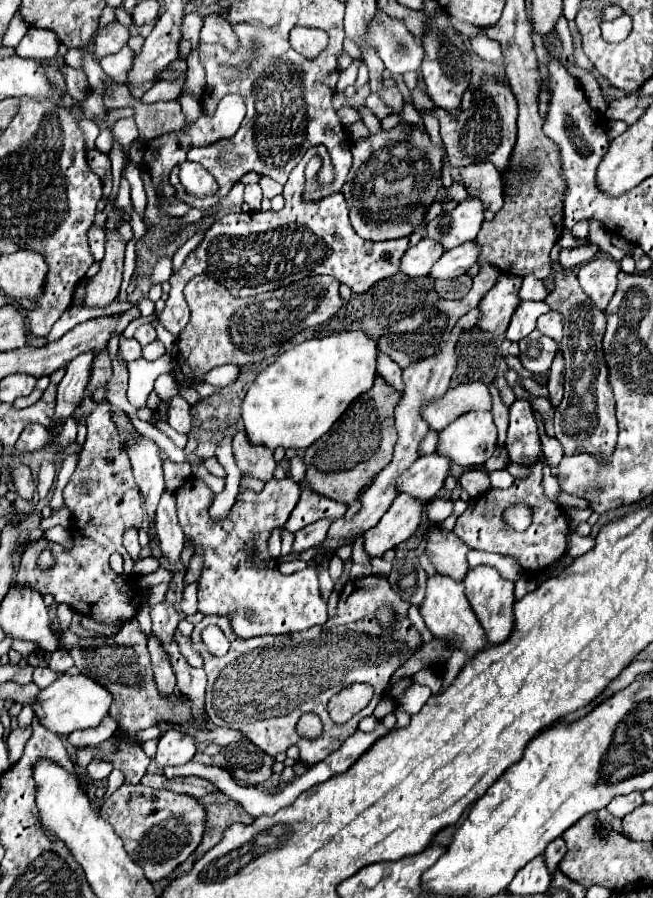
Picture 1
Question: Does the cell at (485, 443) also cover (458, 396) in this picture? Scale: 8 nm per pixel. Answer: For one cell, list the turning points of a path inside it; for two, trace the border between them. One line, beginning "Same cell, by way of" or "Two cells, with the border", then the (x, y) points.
Two cells, with the border (439, 432), (445, 429), (447, 425), (453, 423), (455, 419), (458, 419), (461, 415), (464, 415), (469, 411), (490, 411)

